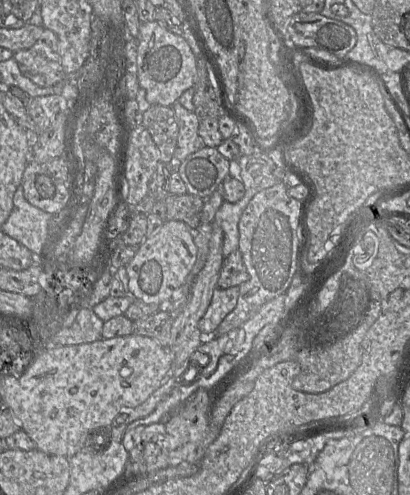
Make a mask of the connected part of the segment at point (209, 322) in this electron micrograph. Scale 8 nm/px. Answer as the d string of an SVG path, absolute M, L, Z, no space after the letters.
M239 286L221 289L217 287L204 316L199 321L201 333L215 334L216 329L223 319L237 305L239 297Z

